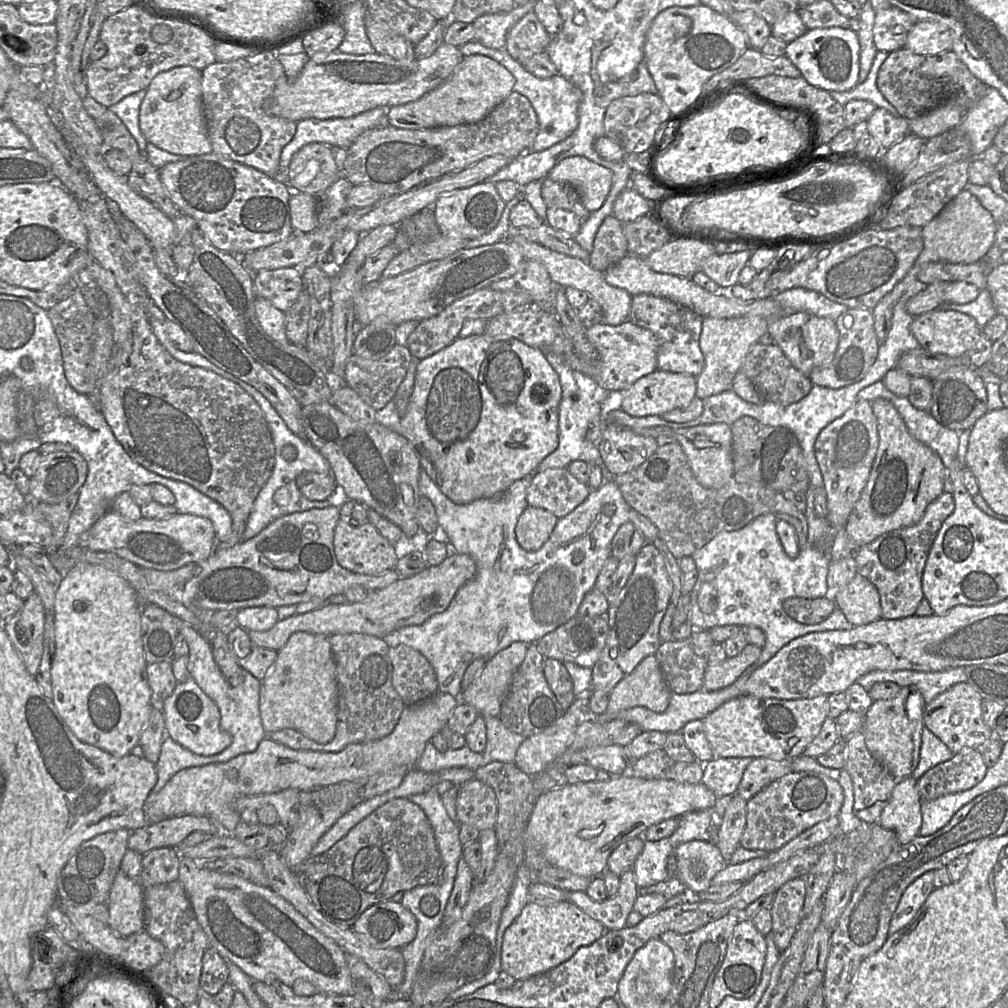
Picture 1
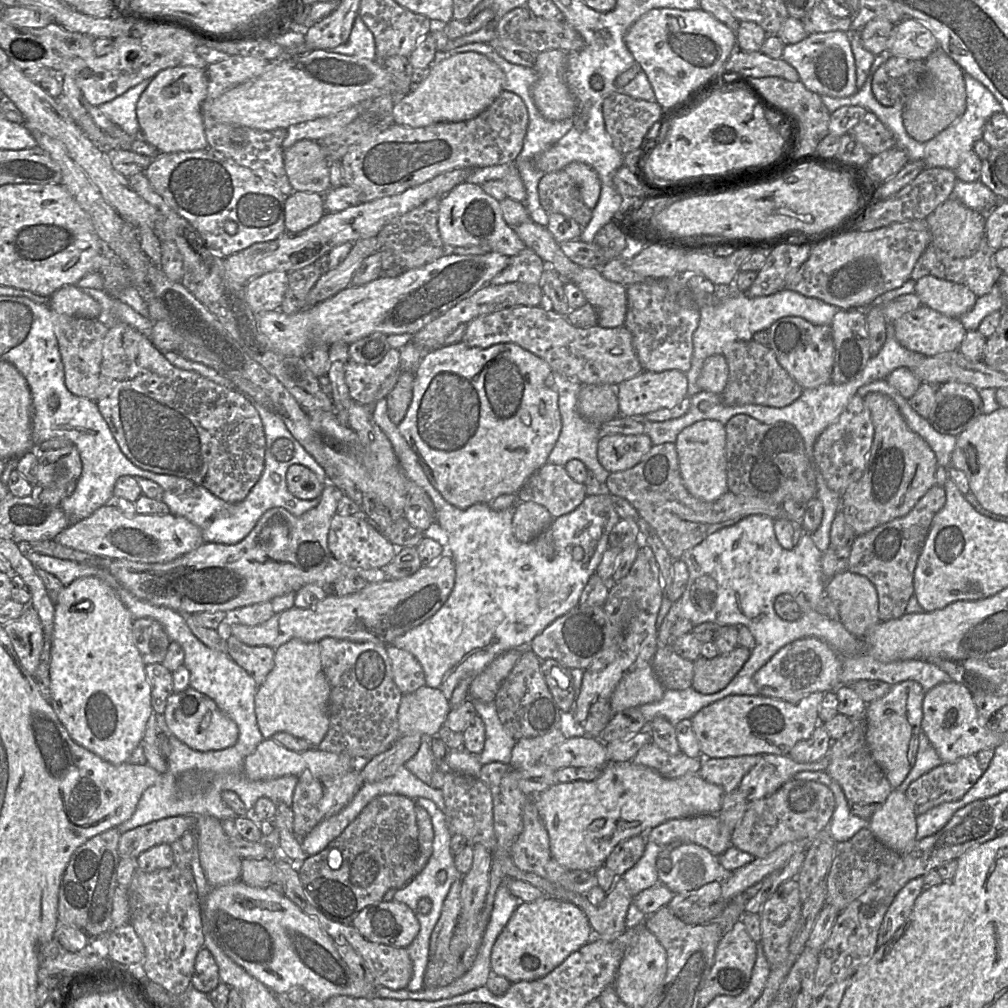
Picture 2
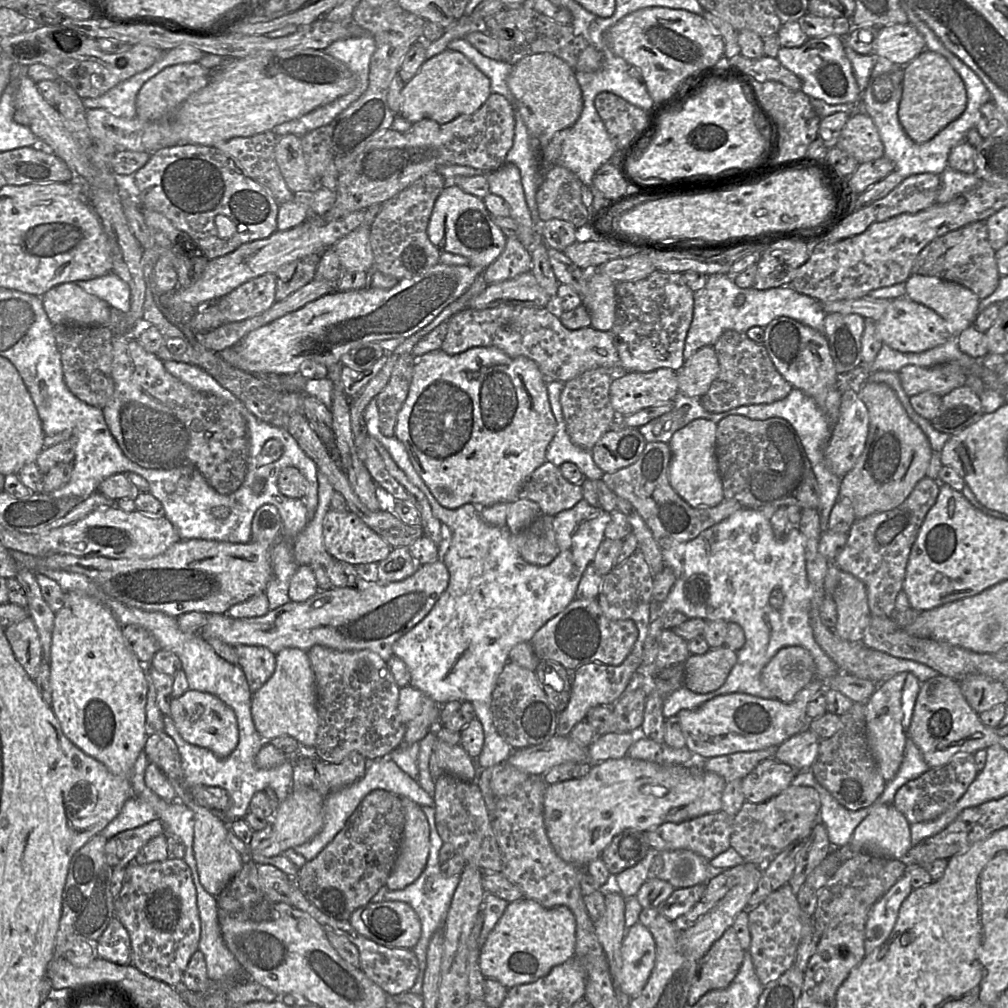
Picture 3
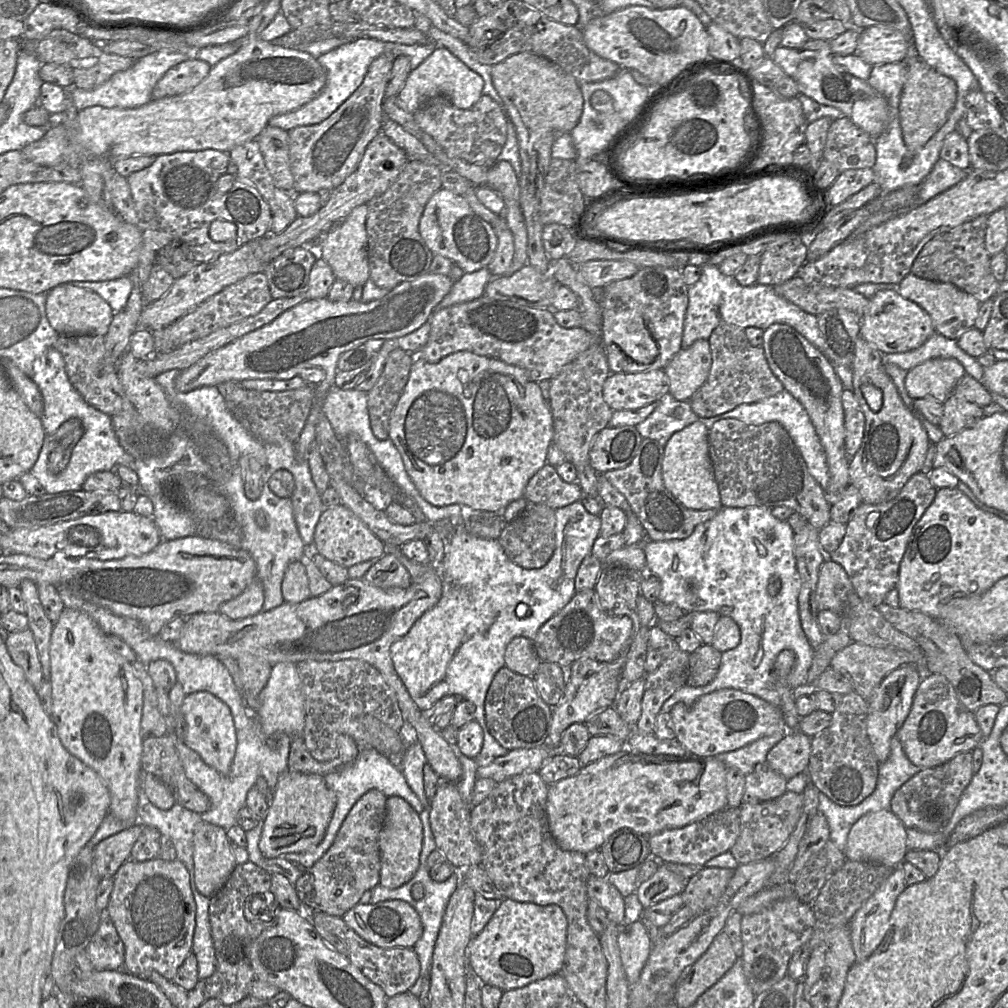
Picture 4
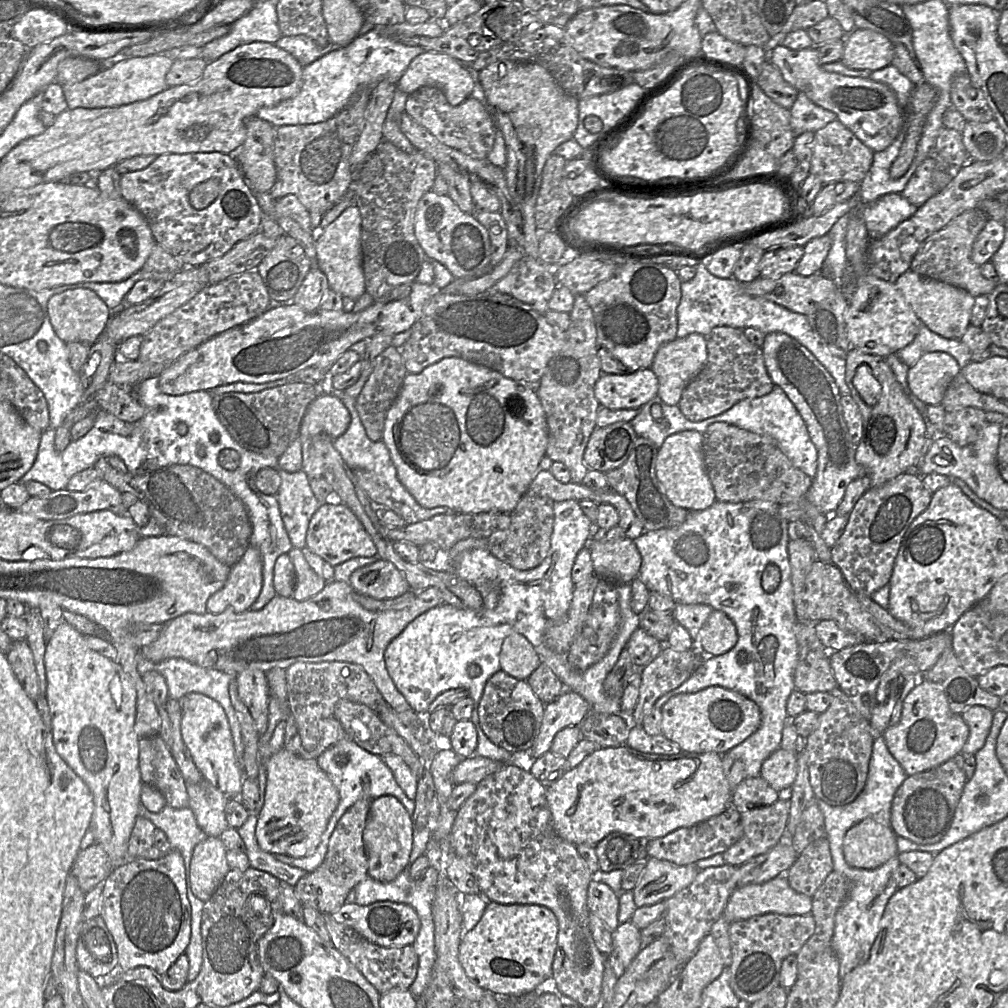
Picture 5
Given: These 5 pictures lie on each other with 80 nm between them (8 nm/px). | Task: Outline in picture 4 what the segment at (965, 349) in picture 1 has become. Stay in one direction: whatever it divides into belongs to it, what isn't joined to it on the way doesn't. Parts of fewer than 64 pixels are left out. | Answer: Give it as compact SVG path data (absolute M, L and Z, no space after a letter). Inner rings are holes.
M895 290L878 291L869 299L869 304L860 317L860 336L874 344L882 354L914 350L936 333L928 313Z

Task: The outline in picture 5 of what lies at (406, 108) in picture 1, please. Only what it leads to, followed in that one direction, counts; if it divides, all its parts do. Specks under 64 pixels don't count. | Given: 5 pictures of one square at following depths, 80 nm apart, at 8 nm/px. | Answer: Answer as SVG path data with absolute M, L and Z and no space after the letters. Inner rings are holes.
M425 51L410 62L397 83L397 88L406 94L424 86L437 87L450 105L457 106L471 96L475 82L460 61L440 52Z

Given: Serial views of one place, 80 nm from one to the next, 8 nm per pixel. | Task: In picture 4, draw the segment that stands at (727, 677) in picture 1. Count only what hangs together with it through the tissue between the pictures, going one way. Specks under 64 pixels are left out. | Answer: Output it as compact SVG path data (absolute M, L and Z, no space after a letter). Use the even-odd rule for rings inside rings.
M707 644L690 653L686 685L701 687L709 684L719 670L721 656L721 652Z

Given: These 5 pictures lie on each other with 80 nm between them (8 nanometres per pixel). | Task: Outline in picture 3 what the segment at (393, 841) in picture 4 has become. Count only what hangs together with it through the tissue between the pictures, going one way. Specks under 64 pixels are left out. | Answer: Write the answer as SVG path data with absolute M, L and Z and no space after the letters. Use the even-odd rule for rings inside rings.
M401 797L404 830L394 867L385 886L392 891L413 883L424 870L430 850L430 826L422 808L407 797Z

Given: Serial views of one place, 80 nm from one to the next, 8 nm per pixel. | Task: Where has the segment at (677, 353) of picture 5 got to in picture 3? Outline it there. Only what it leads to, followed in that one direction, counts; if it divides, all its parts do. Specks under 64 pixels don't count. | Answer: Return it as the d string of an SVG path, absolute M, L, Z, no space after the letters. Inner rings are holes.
M713 347L700 348L677 370L679 393L700 398L709 390L719 369L719 361Z

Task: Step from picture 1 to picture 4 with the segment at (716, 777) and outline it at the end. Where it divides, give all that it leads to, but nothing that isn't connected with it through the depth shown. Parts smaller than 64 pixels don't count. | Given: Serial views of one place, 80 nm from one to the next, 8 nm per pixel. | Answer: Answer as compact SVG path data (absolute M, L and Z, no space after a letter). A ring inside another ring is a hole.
M777 729L739 749L715 755L726 768L736 768L748 775L765 764L768 752L786 735L786 729Z

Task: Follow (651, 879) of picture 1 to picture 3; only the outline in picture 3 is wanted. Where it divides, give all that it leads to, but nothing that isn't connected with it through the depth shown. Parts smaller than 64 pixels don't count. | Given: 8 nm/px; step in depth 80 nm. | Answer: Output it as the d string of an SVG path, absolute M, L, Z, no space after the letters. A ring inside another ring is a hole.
M649 848L640 862L613 877L614 888L625 898L636 896L641 886L649 879L650 866L655 856L660 853L654 848Z

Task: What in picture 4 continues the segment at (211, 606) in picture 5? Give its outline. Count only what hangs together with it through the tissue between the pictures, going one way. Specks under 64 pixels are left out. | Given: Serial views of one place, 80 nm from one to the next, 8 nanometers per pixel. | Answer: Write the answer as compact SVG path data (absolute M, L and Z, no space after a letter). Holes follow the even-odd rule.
M256 577L241 594L222 603L218 612L231 619L242 619L260 613L263 604L263 585Z

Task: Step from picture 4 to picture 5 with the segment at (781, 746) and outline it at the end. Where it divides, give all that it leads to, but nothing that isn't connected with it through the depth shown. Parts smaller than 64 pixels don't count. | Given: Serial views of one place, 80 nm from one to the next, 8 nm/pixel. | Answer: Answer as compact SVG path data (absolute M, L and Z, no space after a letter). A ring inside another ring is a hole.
M778 748L764 760L759 776L780 792L790 787L796 778L796 759L797 751Z

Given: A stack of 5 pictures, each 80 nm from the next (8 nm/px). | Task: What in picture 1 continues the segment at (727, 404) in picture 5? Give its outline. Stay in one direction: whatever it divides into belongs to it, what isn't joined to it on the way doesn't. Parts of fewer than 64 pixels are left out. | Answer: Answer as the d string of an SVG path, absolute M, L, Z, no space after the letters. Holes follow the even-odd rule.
M754 344L747 353L739 371L752 382L762 401L789 405L808 395L813 383L809 376L796 369L778 345Z

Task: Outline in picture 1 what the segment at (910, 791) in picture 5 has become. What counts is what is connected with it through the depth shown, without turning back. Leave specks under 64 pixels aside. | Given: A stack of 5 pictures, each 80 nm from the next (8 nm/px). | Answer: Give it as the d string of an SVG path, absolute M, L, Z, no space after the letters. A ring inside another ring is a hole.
M964 748L917 780L921 801L968 790L984 779L987 769L980 748Z

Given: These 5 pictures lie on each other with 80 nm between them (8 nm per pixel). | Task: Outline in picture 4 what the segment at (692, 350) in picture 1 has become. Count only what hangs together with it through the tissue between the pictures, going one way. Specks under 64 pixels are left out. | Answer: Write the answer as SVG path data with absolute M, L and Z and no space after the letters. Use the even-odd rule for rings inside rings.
M644 267L630 278L597 291L601 307L601 344L611 373L664 369L681 350L688 286L677 267Z

